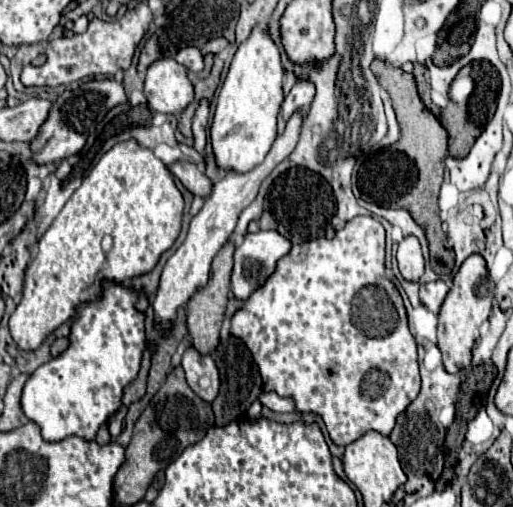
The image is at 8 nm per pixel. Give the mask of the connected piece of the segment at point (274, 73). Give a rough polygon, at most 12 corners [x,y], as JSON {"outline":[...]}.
{"outline":[[266,26],[238,46],[210,136],[246,172],[276,140],[284,68]]}

